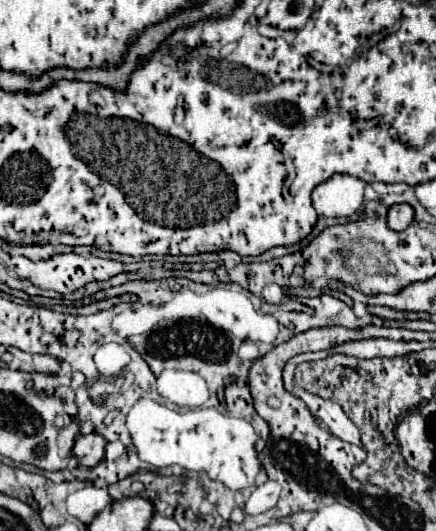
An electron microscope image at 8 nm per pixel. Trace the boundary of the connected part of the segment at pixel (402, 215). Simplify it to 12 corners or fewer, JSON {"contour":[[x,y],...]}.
{"contour":[[393,205],[387,213],[387,225],[403,231],[413,223],[413,207]]}

